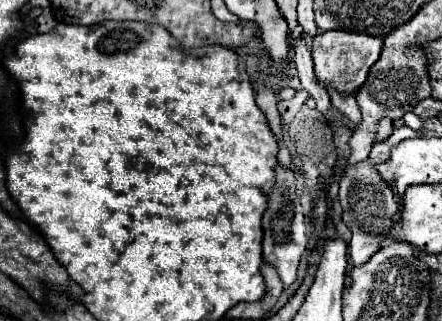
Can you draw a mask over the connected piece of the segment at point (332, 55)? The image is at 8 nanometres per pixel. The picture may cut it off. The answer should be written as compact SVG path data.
M331 30L321 32L313 38L313 62L315 62L315 76L319 84L323 84L327 90L337 90L341 96L351 96L363 86L367 80L369 68L379 58L383 46L383 38L367 36L367 34L353 34L343 30Z

